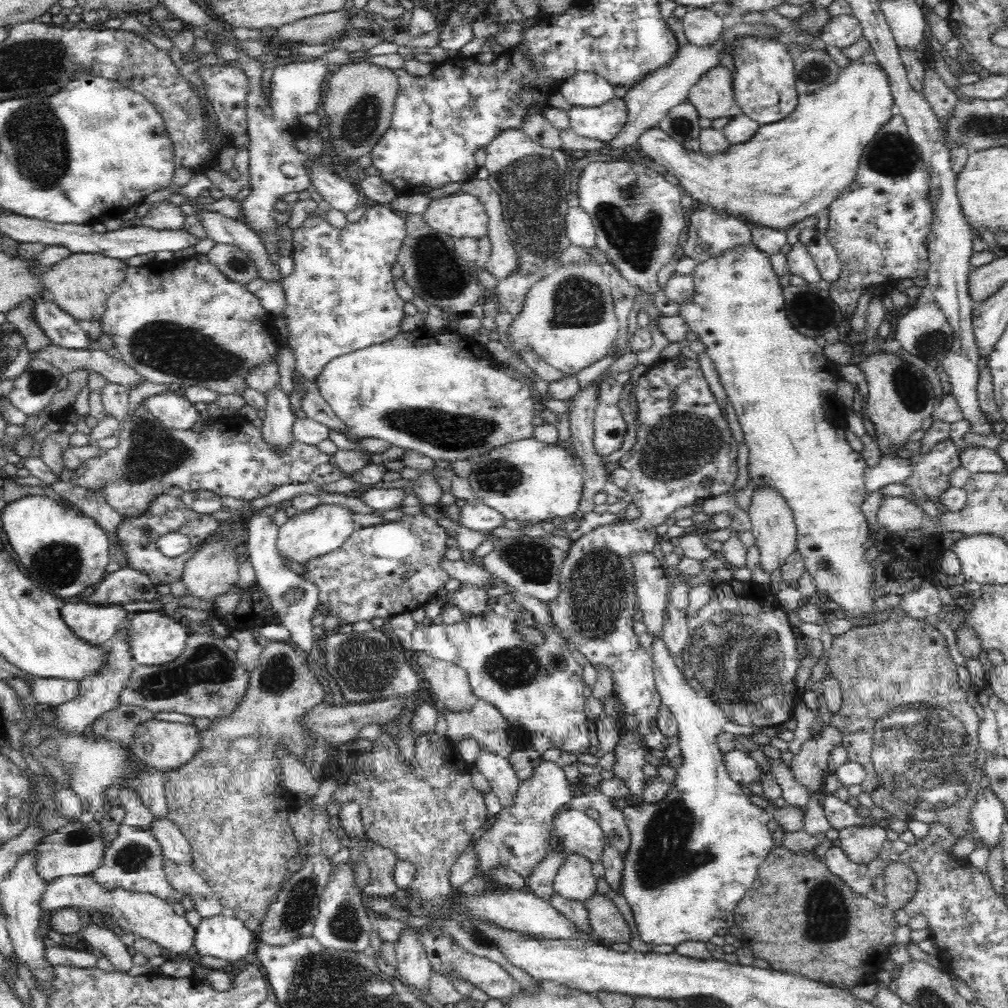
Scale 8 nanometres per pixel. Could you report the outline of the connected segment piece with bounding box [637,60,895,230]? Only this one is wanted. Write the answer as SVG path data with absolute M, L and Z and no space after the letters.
M854 60L852 64L848 65L848 68L844 68L842 72L839 72L838 78L834 82L822 87L822 90L817 90L812 94L806 94L804 97L799 96L798 104L790 116L772 124L760 125L756 134L753 134L750 139L744 141L742 144L731 144L724 152L713 155L706 155L702 151L692 152L684 148L682 143L675 141L669 134L666 134L666 132L657 126L647 127L638 136L637 148L643 150L656 164L664 166L669 174L676 176L679 180L679 186L690 194L694 205L709 206L712 210L732 214L749 223L751 226L765 226L766 228L785 230L793 224L802 225L806 218L816 215L817 212L824 210L824 208L828 208L830 203L834 202L834 199L838 198L852 184L854 177L857 175L864 148L866 148L866 145L895 113L891 86L888 86L888 79L883 68L880 70L880 66L876 66L876 64L860 64L858 60Z

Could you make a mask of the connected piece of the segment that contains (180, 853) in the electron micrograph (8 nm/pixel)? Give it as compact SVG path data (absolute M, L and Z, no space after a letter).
M154 817L151 833L160 843L164 857L178 865L194 866L192 849L182 831L168 817Z

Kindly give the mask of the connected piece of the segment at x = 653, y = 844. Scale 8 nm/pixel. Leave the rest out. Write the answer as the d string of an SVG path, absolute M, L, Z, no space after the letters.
M639 551L630 554L628 559L630 564L634 565L637 608L643 612L645 630L653 636L649 653L654 659L655 685L661 701L672 711L678 724L677 736L680 739L683 760L666 799L656 801L656 804L646 801L642 806L626 806L623 810L631 839L626 854L623 854L621 895L630 905L640 940L645 944L670 944L675 947L689 940L706 943L718 932L718 928L735 928L734 908L754 884L758 868L775 846L773 832L768 829L768 820L772 816L766 810L754 806L743 794L742 785L728 775L723 753L717 746L720 734L726 732L736 736L742 734L745 729L729 722L723 710L712 699L699 695L689 685L688 679L678 669L667 644L663 641L662 610L669 603L669 591L674 581L666 575L660 554Z

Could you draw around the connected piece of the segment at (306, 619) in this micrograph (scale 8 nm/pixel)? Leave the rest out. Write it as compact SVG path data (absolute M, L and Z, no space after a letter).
M272 503L252 513L249 523L246 526L248 535L248 558L251 560L255 570L256 582L264 589L264 593L271 600L272 607L276 609L277 616L291 634L290 640L306 654L312 657L312 644L316 638L313 636L310 623L314 611L318 607L318 587L301 574L292 572L282 559L278 556L278 549L275 548L276 538L279 534L279 527L272 521L272 516L278 510L278 503Z

